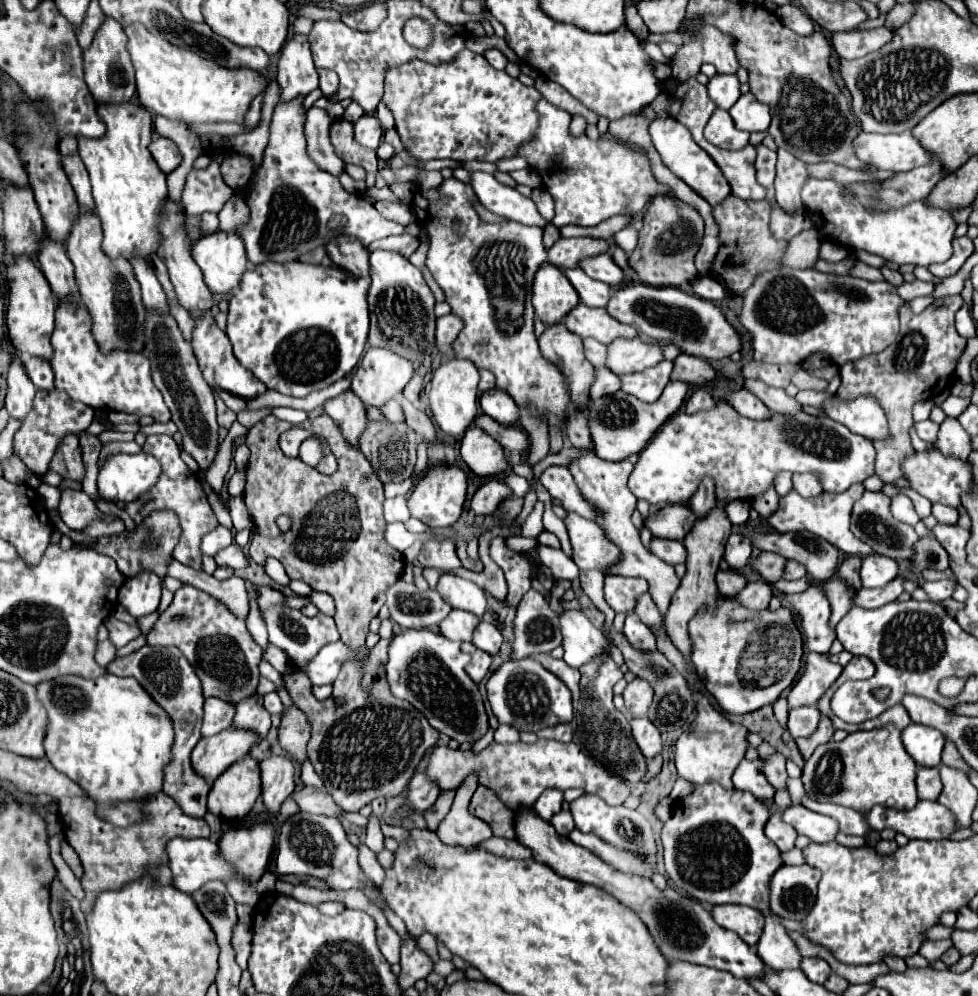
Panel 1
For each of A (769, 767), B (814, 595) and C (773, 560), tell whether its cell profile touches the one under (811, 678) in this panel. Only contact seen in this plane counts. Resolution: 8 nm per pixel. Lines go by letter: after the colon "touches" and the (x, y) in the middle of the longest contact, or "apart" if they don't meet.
A: apart
B: touches (817, 653)
C: apart

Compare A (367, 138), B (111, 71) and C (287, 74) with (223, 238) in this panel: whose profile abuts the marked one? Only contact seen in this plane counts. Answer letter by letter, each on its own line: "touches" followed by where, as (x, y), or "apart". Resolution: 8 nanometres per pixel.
A: apart
B: apart
C: apart

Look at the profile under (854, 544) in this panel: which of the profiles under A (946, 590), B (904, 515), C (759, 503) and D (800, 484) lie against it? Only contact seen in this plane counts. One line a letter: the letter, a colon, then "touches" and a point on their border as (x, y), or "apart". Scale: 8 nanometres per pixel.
A: apart
B: apart
C: touches (775, 510)
D: touches (806, 497)

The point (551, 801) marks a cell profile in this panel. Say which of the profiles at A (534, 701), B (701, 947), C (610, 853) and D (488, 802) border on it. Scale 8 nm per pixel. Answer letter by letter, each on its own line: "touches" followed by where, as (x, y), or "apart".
A: apart
B: touches (539, 816)
C: apart
D: apart

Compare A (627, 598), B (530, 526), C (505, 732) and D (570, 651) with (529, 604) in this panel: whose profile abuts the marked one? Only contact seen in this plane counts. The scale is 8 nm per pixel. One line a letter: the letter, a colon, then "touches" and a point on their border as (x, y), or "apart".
A: apart
B: apart
C: apart
D: touches (560, 629)

